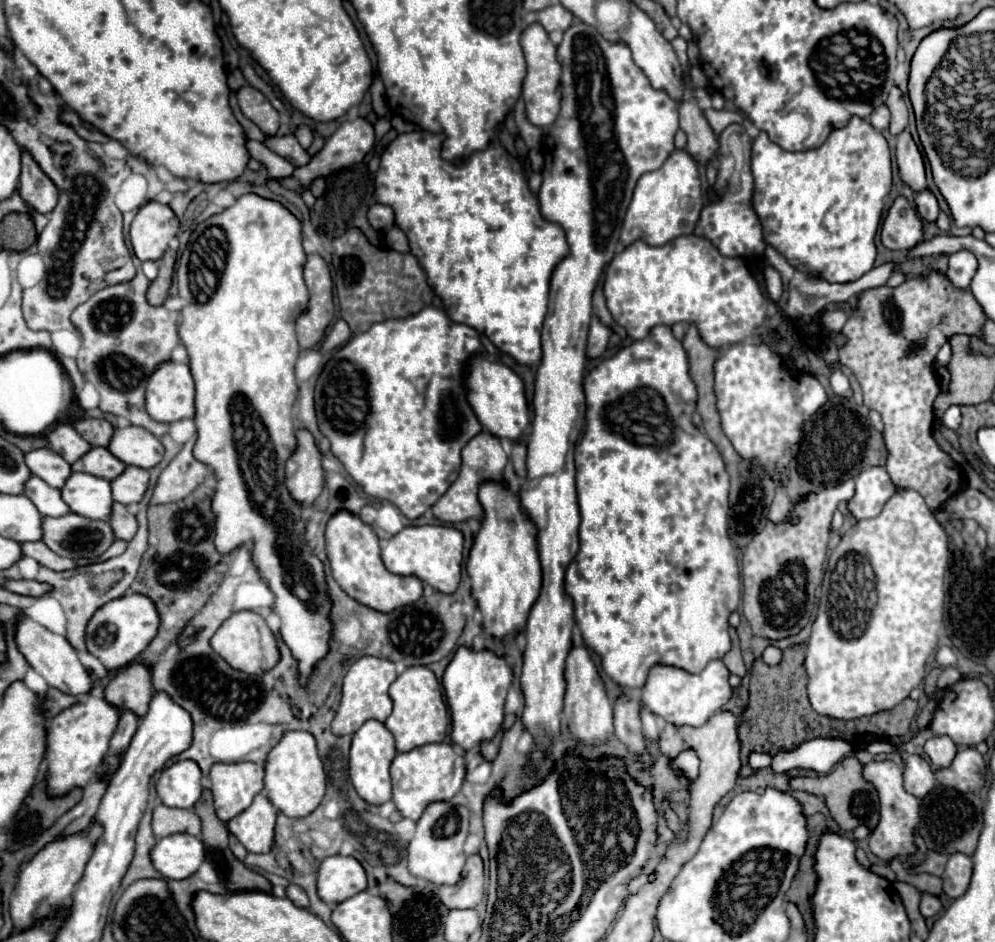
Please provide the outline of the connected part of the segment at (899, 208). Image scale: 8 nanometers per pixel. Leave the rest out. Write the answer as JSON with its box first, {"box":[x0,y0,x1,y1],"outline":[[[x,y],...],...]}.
{"box":[881,196,923,250],"outline":[[[899,196],[881,224],[881,242],[889,250],[909,250],[923,240],[921,226],[915,208]]]}

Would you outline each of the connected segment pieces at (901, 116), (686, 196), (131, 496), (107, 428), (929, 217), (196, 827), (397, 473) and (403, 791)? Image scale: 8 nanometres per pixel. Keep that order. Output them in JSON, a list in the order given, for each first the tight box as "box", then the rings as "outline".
[{"box":[885,88,907,136],"outline":[[[893,88],[889,92],[889,98],[887,98],[885,104],[891,110],[891,126],[889,126],[889,132],[893,136],[897,136],[899,132],[903,132],[907,128],[907,108],[905,108],[901,90],[899,88]]]},{"box":[621,150,703,246],"outline":[[[673,150],[659,170],[639,178],[621,228],[621,242],[627,246],[635,240],[643,240],[651,246],[663,246],[677,236],[693,234],[697,220],[701,218],[701,208],[703,198],[697,164],[685,150]]]},{"box":[111,466,149,504],"outline":[[[127,466],[117,480],[111,480],[113,488],[113,500],[121,504],[135,504],[143,498],[145,490],[149,486],[149,472],[137,466]]]},{"box":[75,418,113,446],"outline":[[[83,418],[75,422],[75,430],[89,440],[91,446],[107,446],[111,436],[113,436],[113,426],[107,420],[97,420],[97,418]]]},{"box":[915,190,939,222],"outline":[[[925,190],[925,192],[919,192],[915,196],[915,204],[917,204],[917,212],[919,216],[925,220],[925,222],[935,222],[937,216],[939,216],[939,206],[937,206],[937,200],[935,196]]]},{"box":[153,804,201,838],"outline":[[[159,804],[153,810],[153,834],[157,838],[171,836],[175,832],[185,832],[191,836],[201,834],[201,820],[193,810],[181,810],[181,808],[169,808]]]},{"box":[315,308,483,520],"outline":[[[423,308],[421,312],[405,318],[405,320],[385,320],[385,322],[377,322],[373,324],[367,332],[357,334],[349,340],[349,344],[345,344],[341,350],[335,352],[335,356],[325,364],[317,386],[315,386],[315,410],[317,410],[317,420],[319,420],[319,430],[329,438],[331,442],[331,452],[341,460],[341,464],[345,466],[347,474],[361,486],[361,490],[373,498],[379,500],[387,500],[391,504],[395,504],[407,518],[415,520],[419,518],[429,506],[433,506],[443,494],[445,490],[451,486],[451,482],[457,478],[459,474],[459,466],[461,466],[461,448],[475,436],[479,434],[483,428],[475,416],[475,412],[471,410],[471,406],[467,404],[467,390],[465,390],[465,380],[463,380],[463,364],[475,354],[479,352],[479,334],[465,326],[465,324],[457,324],[453,322],[443,310],[437,308]]]},{"box":[391,744,465,820],"outline":[[[427,744],[411,752],[401,752],[391,764],[393,802],[405,818],[419,820],[429,802],[451,800],[465,782],[465,758],[453,744]]]}]

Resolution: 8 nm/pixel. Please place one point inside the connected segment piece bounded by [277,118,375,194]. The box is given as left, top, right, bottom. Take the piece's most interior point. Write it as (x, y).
(352, 140)

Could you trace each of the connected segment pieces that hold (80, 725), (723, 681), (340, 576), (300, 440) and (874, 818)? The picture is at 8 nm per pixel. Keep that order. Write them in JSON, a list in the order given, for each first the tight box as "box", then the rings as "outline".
[{"box":[45,696,121,796],"outline":[[[81,696],[81,700],[55,716],[47,730],[47,748],[49,748],[49,766],[45,772],[49,794],[61,796],[73,790],[75,786],[85,786],[97,774],[105,752],[109,750],[109,740],[117,728],[121,712],[113,704],[105,704],[105,698]]]},{"box":[641,660,731,726],"outline":[[[721,660],[709,662],[701,674],[689,674],[687,670],[675,666],[655,664],[647,676],[645,686],[641,688],[641,702],[653,714],[663,716],[667,722],[675,726],[701,726],[731,698],[731,686],[727,678],[729,670]]]},{"box":[325,510,423,612],"outline":[[[339,510],[329,522],[325,530],[327,538],[327,556],[331,562],[331,570],[341,588],[355,598],[357,602],[377,610],[377,612],[393,612],[401,604],[413,604],[413,600],[421,598],[423,584],[415,576],[397,576],[391,574],[379,556],[379,538],[373,528],[359,520],[359,516]]]},{"box":[287,428,325,506],"outline":[[[307,428],[297,430],[297,450],[287,460],[287,488],[291,496],[309,506],[323,490],[325,470],[321,466],[321,452],[313,434]]]},{"box":[791,756,879,830],"outline":[[[855,756],[843,758],[829,774],[825,776],[797,776],[791,778],[793,790],[805,790],[809,794],[825,798],[827,808],[831,810],[833,820],[839,824],[841,830],[855,830],[857,826],[867,826],[873,830],[879,822],[879,796],[871,782],[863,778],[863,764]]]}]

